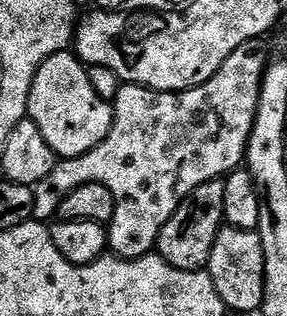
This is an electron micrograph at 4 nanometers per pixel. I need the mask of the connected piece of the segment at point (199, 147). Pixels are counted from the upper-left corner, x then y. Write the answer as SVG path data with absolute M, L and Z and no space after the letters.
M246 49L236 54L227 61L221 69L214 74L206 83L198 87L192 87L188 91L179 91L177 93L167 93L164 91L152 91L146 87L138 87L136 84L127 83L119 86L116 106L114 107L114 129L110 136L96 148L95 151L89 151L86 155L81 155L78 159L67 159L59 162L55 166L54 172L46 178L46 182L37 188L34 201L33 218L38 221L50 221L55 218L54 210L58 207L62 195L69 191L74 191L77 187L82 187L85 183L103 183L105 190L116 200L116 210L114 212L113 222L108 227L108 247L111 252L119 259L144 259L147 258L157 248L154 241L155 237L160 237L162 231L170 223L170 219L183 206L182 202L187 202L188 197L193 196L199 189L205 188L205 183L210 183L213 179L221 180L232 171L239 170L243 166L246 157L246 147L250 144L250 135L253 133L254 123L258 117L258 102L262 99L262 81L268 68L268 59L265 59L258 51Z

